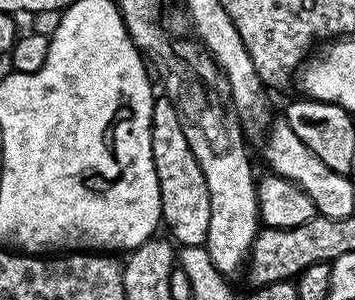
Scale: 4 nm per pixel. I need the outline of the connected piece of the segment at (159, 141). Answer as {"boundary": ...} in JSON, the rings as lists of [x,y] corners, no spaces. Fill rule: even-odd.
{"boundary":[[[160,96],[153,107],[151,138],[153,139],[153,163],[161,191],[162,224],[171,228],[172,235],[170,236],[180,246],[206,246],[209,235],[209,211],[211,210],[209,187],[189,147],[189,139],[185,139],[185,131],[181,131],[181,119],[167,96]]]}

